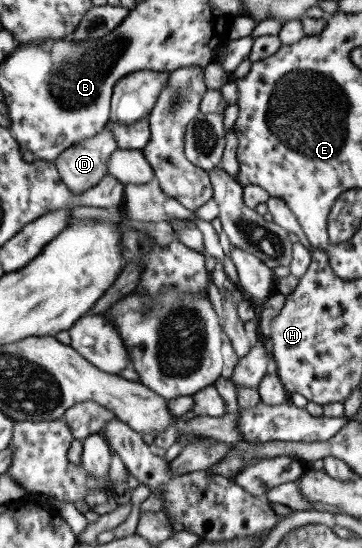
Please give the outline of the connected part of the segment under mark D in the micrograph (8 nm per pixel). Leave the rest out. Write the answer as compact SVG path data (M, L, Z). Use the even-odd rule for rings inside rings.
M102 128L90 139L65 149L53 164L65 187L73 193L81 193L107 175L107 159L117 149L111 129Z

